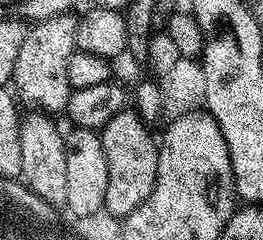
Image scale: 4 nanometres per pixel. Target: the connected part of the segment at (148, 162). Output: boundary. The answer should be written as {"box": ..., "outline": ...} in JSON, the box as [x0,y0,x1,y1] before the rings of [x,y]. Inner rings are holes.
{"box":[102,107,158,219],"outline":[[[127,107],[121,109],[108,123],[102,126],[102,142],[104,155],[108,159],[108,192],[104,195],[104,208],[111,215],[125,219],[152,195],[156,187],[156,171],[158,170],[158,150],[156,137],[150,134],[151,126],[143,121],[137,111]]]}

